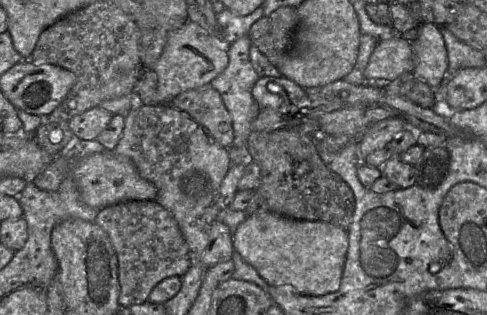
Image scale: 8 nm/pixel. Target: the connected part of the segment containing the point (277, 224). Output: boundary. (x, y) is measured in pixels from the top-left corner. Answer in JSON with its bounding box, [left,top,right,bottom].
[232,211,349,296]

